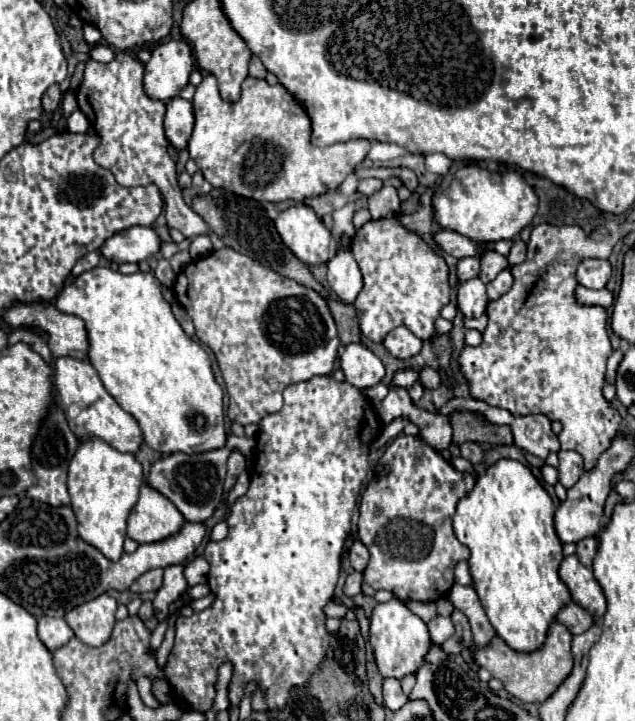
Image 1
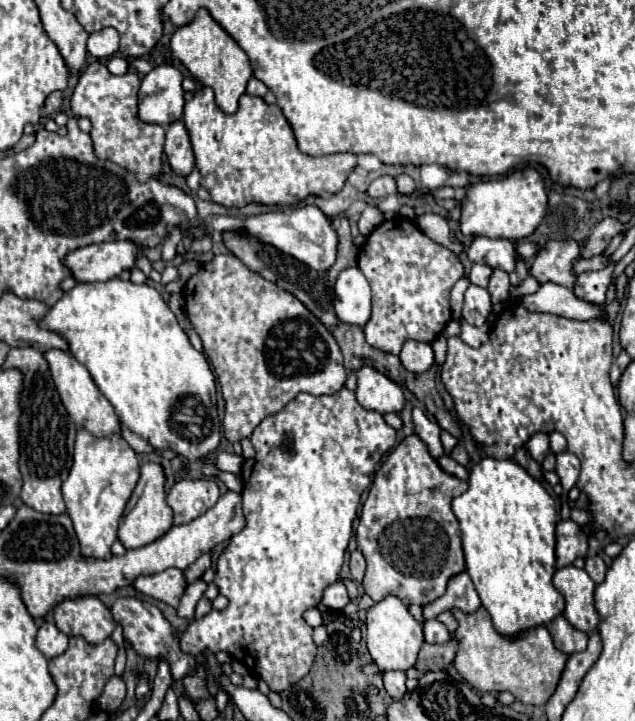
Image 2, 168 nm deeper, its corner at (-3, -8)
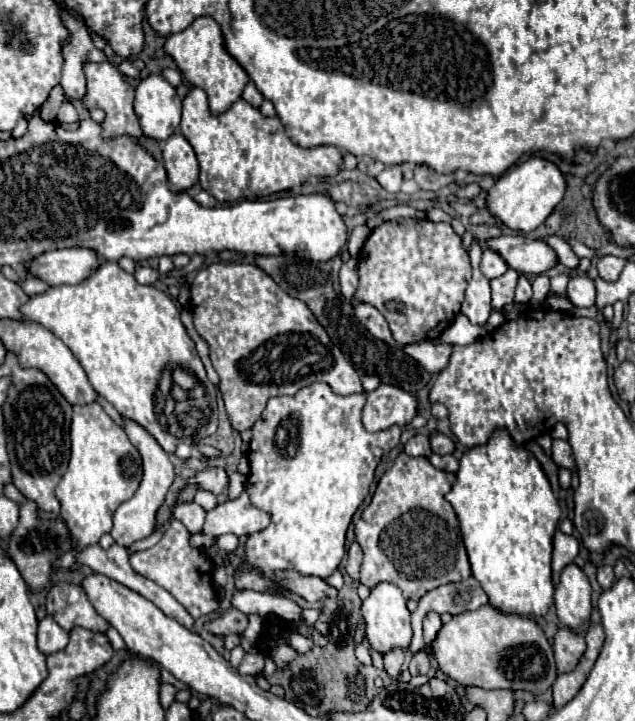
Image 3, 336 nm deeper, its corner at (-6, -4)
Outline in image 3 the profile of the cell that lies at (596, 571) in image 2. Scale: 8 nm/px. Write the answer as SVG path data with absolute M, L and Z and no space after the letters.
M600 566L598 568L598 582L600 582L600 586L604 588L604 590L608 590L612 584L614 584L614 570L612 570L612 566Z

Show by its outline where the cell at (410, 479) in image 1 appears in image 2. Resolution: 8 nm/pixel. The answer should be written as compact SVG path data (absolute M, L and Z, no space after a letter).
M411 434L407 436L381 464L377 470L369 496L363 504L359 526L357 526L357 544L367 560L367 572L363 578L365 594L369 594L375 602L383 600L387 594L397 596L405 606L409 604L431 604L435 598L445 594L447 582L451 576L457 576L465 570L465 558L459 538L459 524L451 510L451 500L467 490L467 482L447 474L437 460L431 458L425 442Z

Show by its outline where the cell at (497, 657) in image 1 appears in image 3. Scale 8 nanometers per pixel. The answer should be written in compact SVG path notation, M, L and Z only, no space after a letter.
M484 604L474 612L452 616L430 644L430 654L450 680L464 686L542 694L556 680L554 654L538 624L518 614L504 614L490 604Z

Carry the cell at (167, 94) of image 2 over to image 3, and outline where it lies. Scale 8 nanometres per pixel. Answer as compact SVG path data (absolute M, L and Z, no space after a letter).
M152 74L136 86L134 112L146 138L168 140L178 130L180 110L182 100L160 74Z

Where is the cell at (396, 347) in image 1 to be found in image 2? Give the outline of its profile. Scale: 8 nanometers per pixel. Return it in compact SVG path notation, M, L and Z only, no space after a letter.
M407 340L403 344L403 350L399 354L403 366L411 372L425 372L431 368L433 364L433 350L431 344L425 342L417 342L417 340Z

